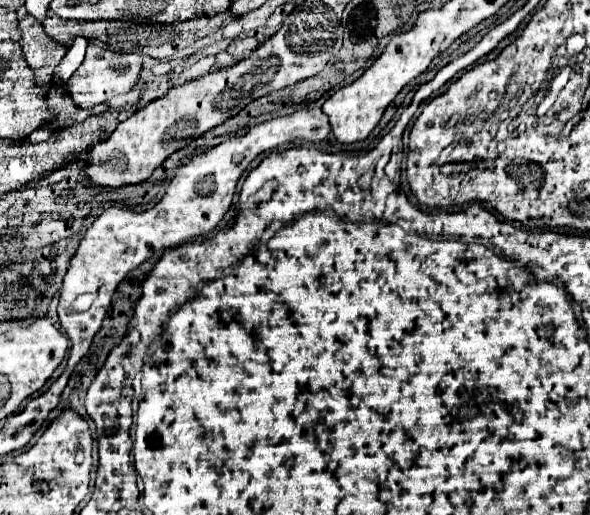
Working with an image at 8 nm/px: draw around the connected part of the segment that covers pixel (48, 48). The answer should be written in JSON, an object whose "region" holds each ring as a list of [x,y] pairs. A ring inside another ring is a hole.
{"region":[[[25,16],[19,20],[19,30],[21,30],[21,48],[23,48],[23,58],[31,68],[35,68],[37,74],[37,84],[47,90],[51,86],[53,78],[53,68],[63,60],[67,48],[53,38],[47,36],[43,26],[33,18]]]}

